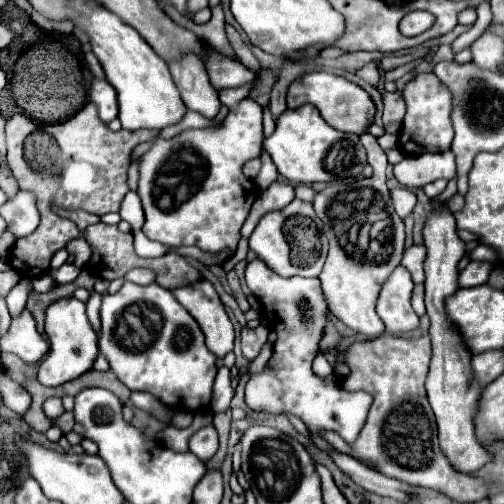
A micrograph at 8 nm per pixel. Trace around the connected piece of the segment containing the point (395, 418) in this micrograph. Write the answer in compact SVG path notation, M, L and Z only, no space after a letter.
M379 336L375 340L369 342L355 342L349 352L347 352L347 366L351 368L351 376L345 378L341 382L341 386L345 390L363 390L369 392L373 396L373 404L369 410L369 418L357 438L357 442L353 446L347 446L337 434L327 432L325 440L329 440L339 452L343 454L353 454L369 464L373 464L379 472L383 472L385 476L397 478L401 482L407 484L417 484L423 488L433 488L439 490L441 494L445 494L451 500L457 502L477 502L477 500L485 500L489 496L489 482L481 480L481 478L473 478L473 476L465 476L465 474L457 474L447 458L443 456L443 452L439 450L437 444L437 424L431 412L431 406L427 402L427 394L425 394L425 378L429 374L429 360L431 360L431 340L429 336L421 336L421 338L403 338L403 336Z

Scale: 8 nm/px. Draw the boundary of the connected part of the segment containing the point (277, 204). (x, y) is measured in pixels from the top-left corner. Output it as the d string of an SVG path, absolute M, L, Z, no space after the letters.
M273 182L267 190L263 190L259 194L259 198L253 202L251 210L249 210L249 216L241 228L241 238L249 238L253 228L257 226L259 218L265 214L265 212L271 212L271 210L281 210L285 204L289 204L291 200L295 198L295 192L293 192L293 186L291 184L285 184L285 182Z

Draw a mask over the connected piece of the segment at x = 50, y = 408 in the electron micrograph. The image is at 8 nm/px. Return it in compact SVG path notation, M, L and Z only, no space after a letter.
M51 397L45 401L45 406L43 406L43 410L45 410L45 414L51 418L51 420L55 420L55 418L59 418L65 410L63 410L63 404L61 398Z

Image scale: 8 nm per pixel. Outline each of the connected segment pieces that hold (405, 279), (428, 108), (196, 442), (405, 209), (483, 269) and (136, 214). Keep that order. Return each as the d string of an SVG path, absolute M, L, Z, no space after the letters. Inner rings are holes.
M397 266L389 280L385 280L385 288L381 288L377 300L377 314L389 332L411 332L419 326L419 316L409 302L411 290L411 274L403 266Z
M417 74L403 90L403 98L407 104L405 128L399 134L399 148L405 154L421 154L421 152L445 152L453 140L453 94L437 80L435 74Z
M207 424L199 428L191 438L189 438L189 450L199 458L199 460L209 460L217 452L217 430L213 424Z
M393 188L391 190L391 200L393 200L393 206L395 206L395 212L405 218L407 214L411 214L413 206L415 206L415 194L409 190L409 188Z
M469 262L465 270L459 274L459 288L475 288L487 282L491 272L489 262Z
M129 191L121 204L121 220L131 224L131 232L139 232L145 221L141 200L135 191Z

